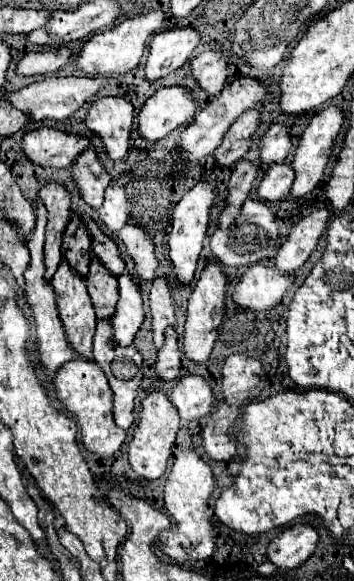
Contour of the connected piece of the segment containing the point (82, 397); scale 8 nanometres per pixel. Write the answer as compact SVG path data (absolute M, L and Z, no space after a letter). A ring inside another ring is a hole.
M81 357L71 359L63 367L59 367L55 375L55 387L57 397L63 401L65 409L77 417L81 441L89 451L101 457L111 457L121 449L127 435L113 423L113 391L109 387L109 381L105 379L105 373L101 371L101 367L97 367L95 361L87 361Z

